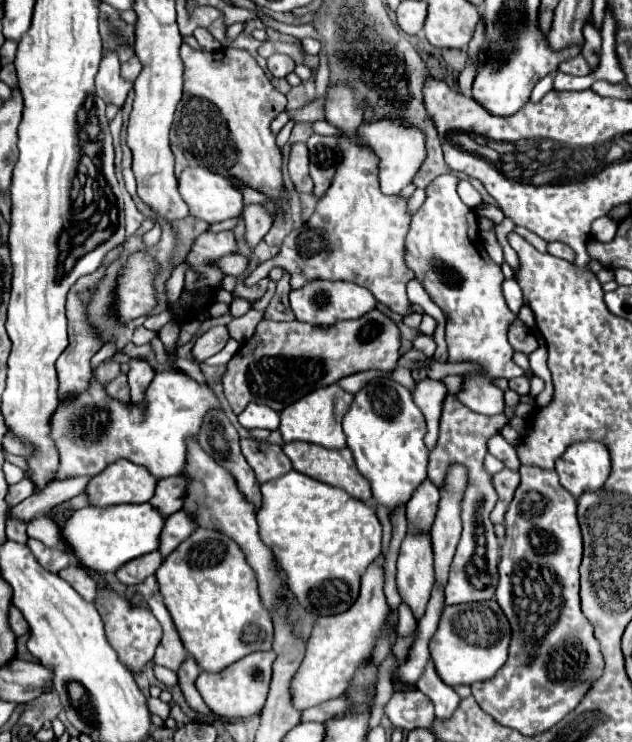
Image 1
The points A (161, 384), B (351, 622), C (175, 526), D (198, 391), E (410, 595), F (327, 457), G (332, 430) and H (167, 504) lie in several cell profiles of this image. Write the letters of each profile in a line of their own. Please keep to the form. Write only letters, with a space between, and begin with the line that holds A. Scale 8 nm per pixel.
A D
B
C
E
F
G
H

